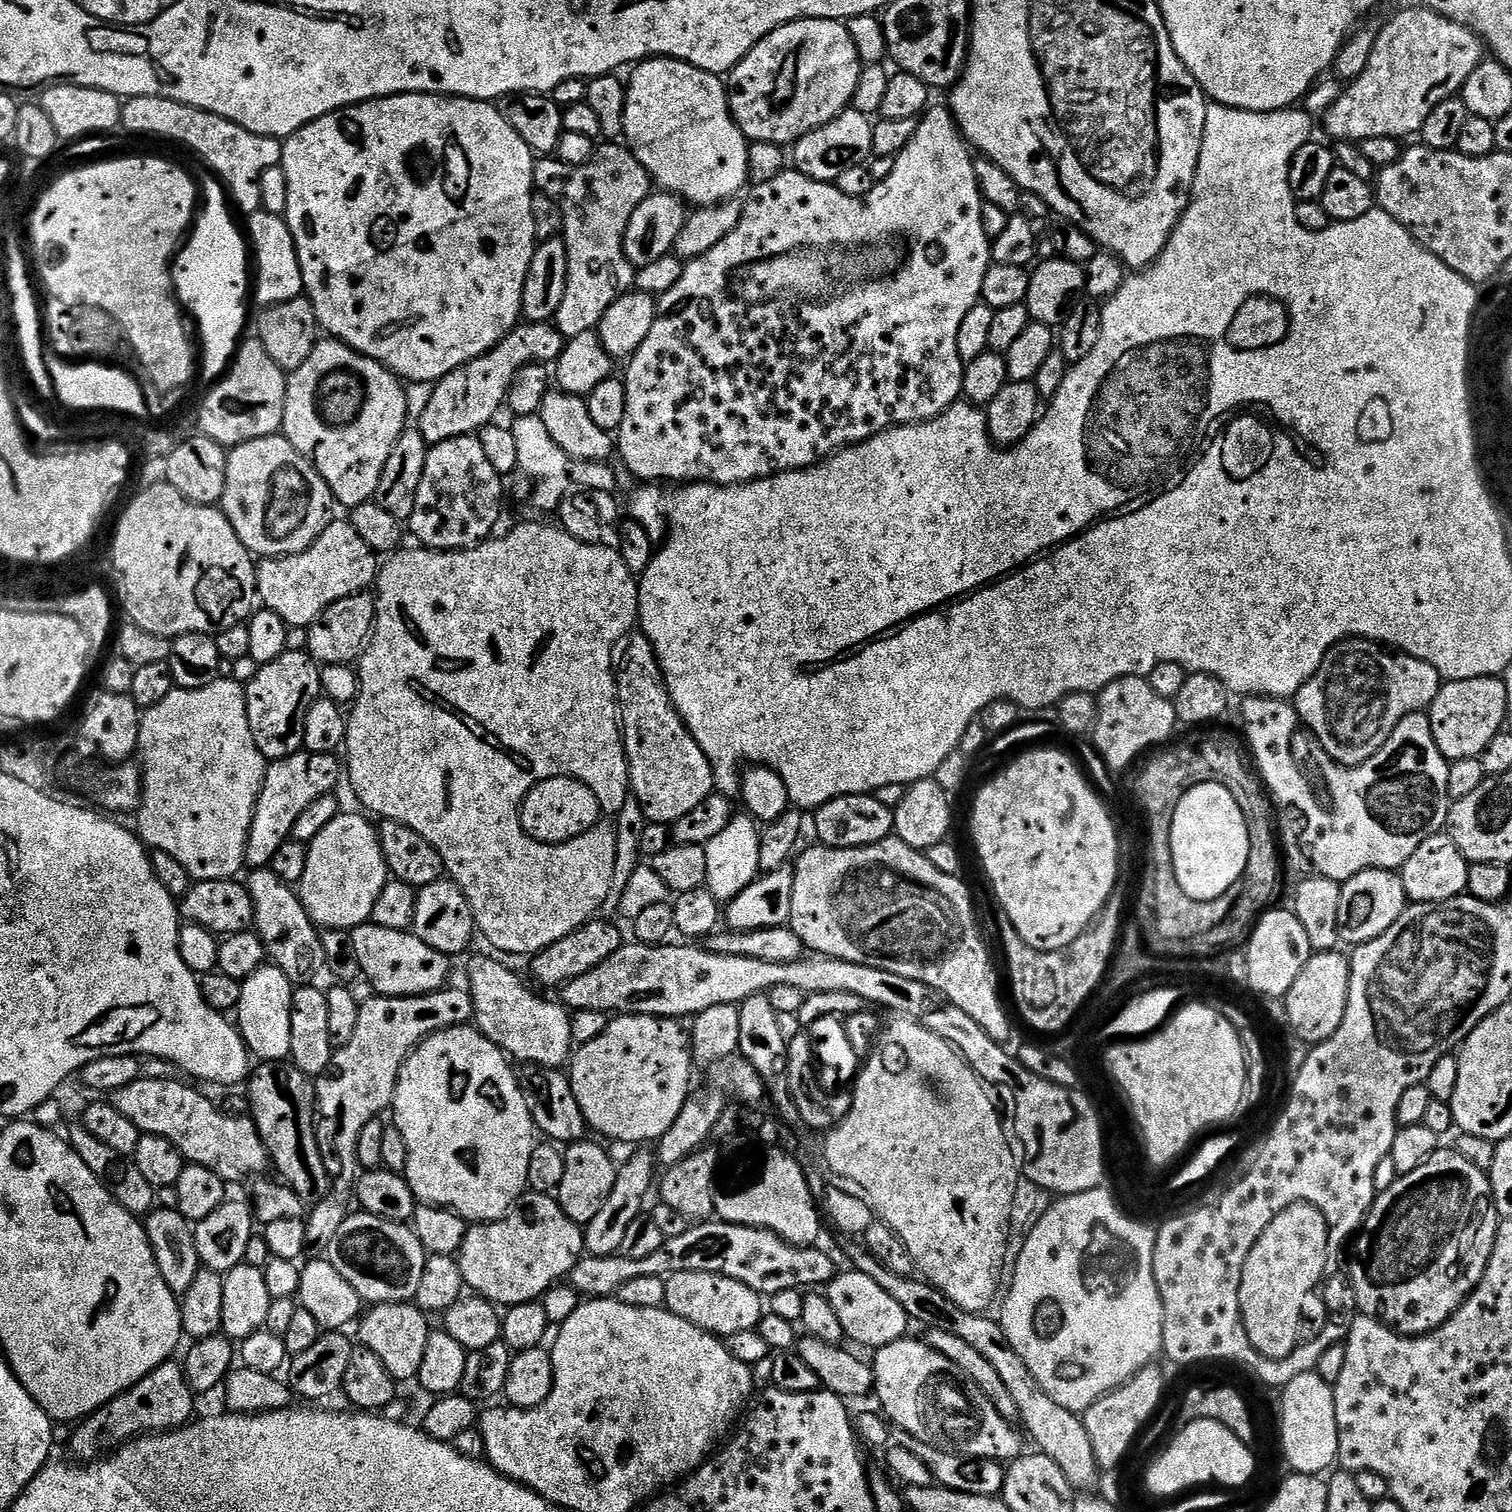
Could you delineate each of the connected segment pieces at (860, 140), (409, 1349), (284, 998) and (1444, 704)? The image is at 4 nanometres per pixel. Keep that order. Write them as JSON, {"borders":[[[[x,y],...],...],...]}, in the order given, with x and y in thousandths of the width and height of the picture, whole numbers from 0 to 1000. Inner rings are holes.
{"borders":[[[[562,70],[554,75],[546,83],[541,83],[541,86],[536,86],[530,92],[523,96],[524,106],[526,113],[536,119],[552,120],[560,112],[573,109],[577,105],[577,88],[577,80],[575,77],[567,75]]],[[[272,861],[249,862],[244,864],[237,874],[237,888],[240,891],[247,893],[247,896],[250,896],[250,898],[253,898],[253,903],[255,903],[255,906],[258,906],[258,909],[263,914],[274,913],[278,909],[279,896],[282,896],[282,888],[284,880],[283,873],[284,871]]],[[[174,639],[168,642],[159,650],[160,660],[155,670],[159,686],[165,696],[172,702],[188,702],[193,698],[192,694],[192,665],[194,652],[187,642]]],[[[989,447],[972,448],[972,450],[958,450],[953,452],[952,458],[948,462],[946,469],[948,491],[951,491],[951,496],[958,503],[966,503],[967,501],[978,501],[985,493],[985,488],[988,488],[995,481],[995,476],[997,474],[999,461],[996,459],[994,449]]]]}

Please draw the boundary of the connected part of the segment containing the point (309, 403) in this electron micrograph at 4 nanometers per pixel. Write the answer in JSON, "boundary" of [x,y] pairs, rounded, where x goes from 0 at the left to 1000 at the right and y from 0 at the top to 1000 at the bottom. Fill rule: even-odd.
{"boundary":[[[222,224],[210,224],[208,231],[205,231],[205,237],[190,249],[187,287],[206,306],[216,321],[218,321],[223,334],[228,333],[229,337],[233,337],[248,329],[250,316],[253,316],[253,308],[255,308],[261,292],[263,292],[271,278],[267,258],[265,249],[255,242],[235,233],[231,228]]]}

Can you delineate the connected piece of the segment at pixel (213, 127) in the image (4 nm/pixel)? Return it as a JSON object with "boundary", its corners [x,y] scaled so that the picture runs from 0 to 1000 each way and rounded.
{"boundary":[[[89,63],[81,67],[79,72],[79,81],[81,87],[88,87],[90,90],[106,90],[108,93],[117,93],[119,95],[122,95],[127,101],[130,101],[142,113],[144,114],[146,122],[149,125],[153,134],[161,140],[161,142],[173,140],[175,130],[172,128],[172,121],[175,119],[175,116],[179,111],[186,110],[185,105],[188,101],[188,96],[182,90],[174,90],[168,89],[149,78],[147,78],[141,74],[137,74],[133,71],[129,71],[120,67],[115,67],[112,65],[106,63]]]}

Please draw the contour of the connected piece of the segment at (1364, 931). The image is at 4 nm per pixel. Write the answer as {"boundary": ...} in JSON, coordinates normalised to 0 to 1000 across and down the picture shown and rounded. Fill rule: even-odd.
{"boundary":[[[907,574],[896,581],[888,583],[888,595],[885,597],[885,618],[890,625],[903,624],[911,618],[917,618],[928,604],[932,597],[929,591],[929,584],[923,576],[917,574]]]}

